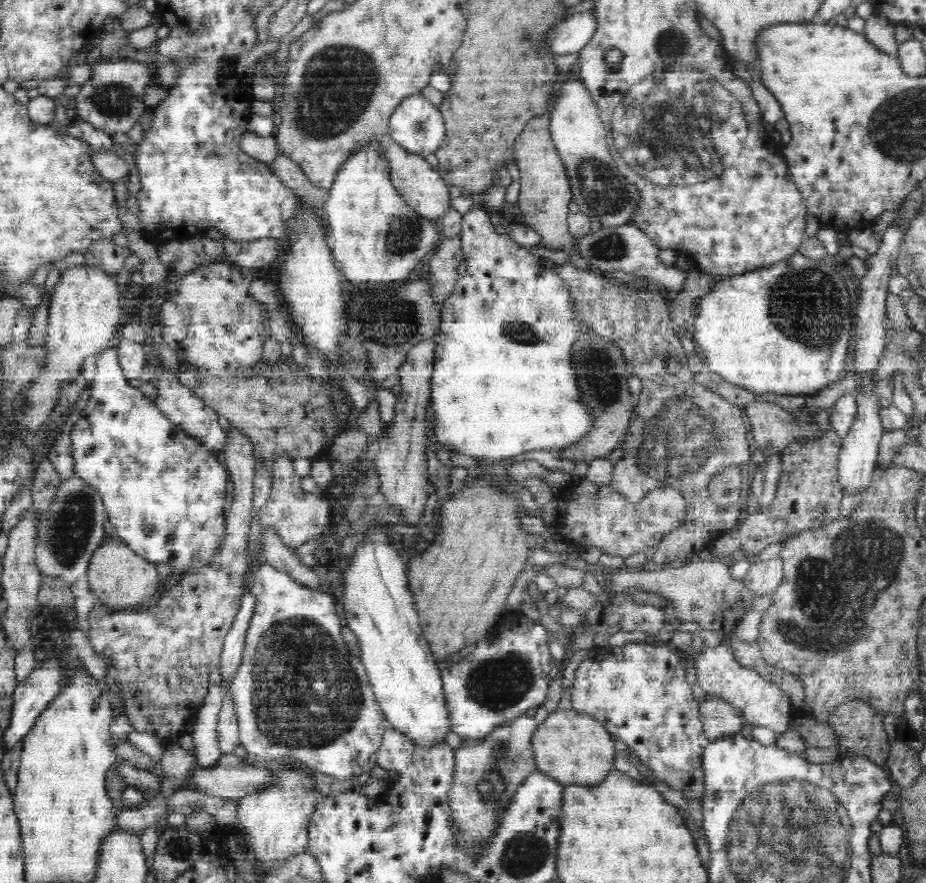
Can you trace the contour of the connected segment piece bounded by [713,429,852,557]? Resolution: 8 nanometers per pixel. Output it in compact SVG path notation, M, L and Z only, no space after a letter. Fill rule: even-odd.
M828 429L827 433L816 442L792 442L781 451L783 473L774 498L768 502L768 506L757 508L753 514L746 514L734 531L718 532L713 551L715 556L729 555L738 548L745 550L746 554L760 553L772 541L783 543L804 528L818 528L839 517L842 500L852 495L852 491L843 488L843 484L839 482L842 439L831 429Z

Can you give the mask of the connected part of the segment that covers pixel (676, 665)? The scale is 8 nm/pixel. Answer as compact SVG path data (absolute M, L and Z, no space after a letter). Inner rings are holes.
M626 641L622 646L595 646L580 662L570 691L572 708L578 714L594 717L602 724L602 731L615 734L636 754L636 758L653 771L656 778L672 789L683 792L687 800L703 796L703 752L709 743L703 733L699 703L692 696L686 670L666 645Z

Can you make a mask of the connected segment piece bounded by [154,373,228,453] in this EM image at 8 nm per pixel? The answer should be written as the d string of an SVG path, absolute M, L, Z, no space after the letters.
M170 373L164 374L164 376L160 376L160 380L155 380L154 383L157 387L155 401L160 410L163 410L164 414L167 414L172 422L179 424L188 434L200 439L206 447L222 453L227 444L228 436L222 431L222 427L220 427L218 412L211 406L208 406L207 402L204 402L202 398L196 396L188 386L184 385L180 376Z

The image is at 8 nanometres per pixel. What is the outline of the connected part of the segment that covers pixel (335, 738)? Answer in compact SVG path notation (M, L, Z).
M264 561L255 570L253 574L252 588L249 592L254 595L254 612L248 622L248 630L244 634L244 650L242 652L241 662L236 669L236 674L232 677L228 688L228 696L232 697L234 711L236 711L236 723L238 723L238 734L240 746L243 746L248 752L250 758L257 760L282 760L282 758L294 758L304 767L311 768L314 771L328 774L335 780L353 780L360 774L370 773L377 764L377 752L382 744L387 720L380 711L375 699L372 685L368 675L365 673L365 666L358 658L351 654L343 641L343 626L340 616L336 614L336 605L330 593L318 591L317 588L304 586L288 574L286 570L280 570L279 567L272 566Z

